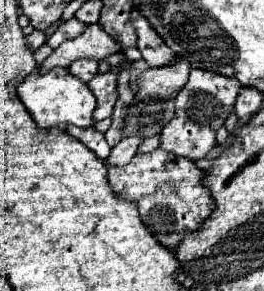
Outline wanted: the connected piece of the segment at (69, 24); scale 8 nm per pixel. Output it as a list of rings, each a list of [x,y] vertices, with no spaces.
[[[73,17],[73,19],[69,19],[69,21],[61,23],[61,25],[55,29],[55,33],[47,39],[47,45],[49,45],[49,47],[53,47],[53,49],[57,49],[63,41],[79,37],[79,33],[83,33],[83,31],[85,31],[85,27],[87,27],[87,25],[83,25],[81,21],[77,21],[77,19]]]

